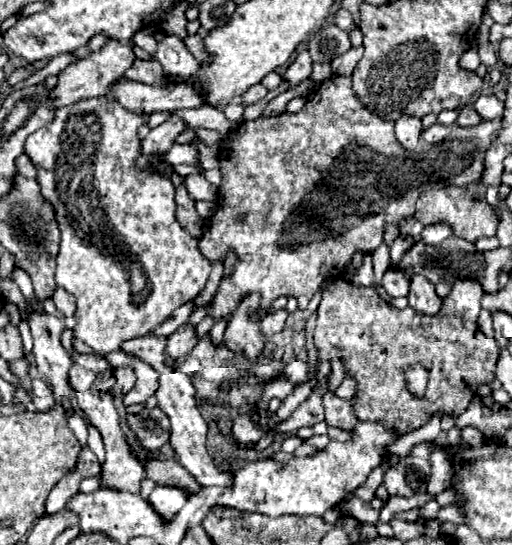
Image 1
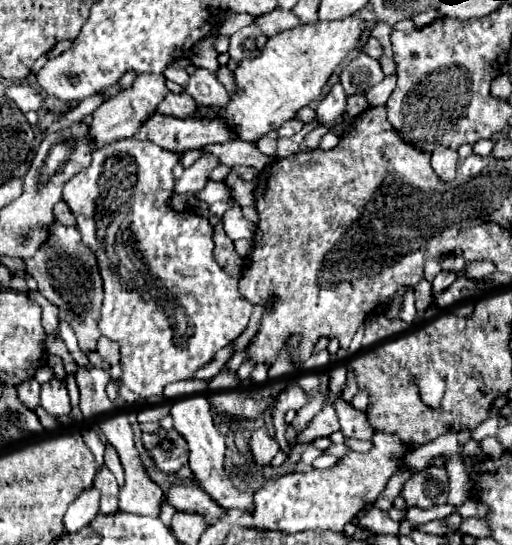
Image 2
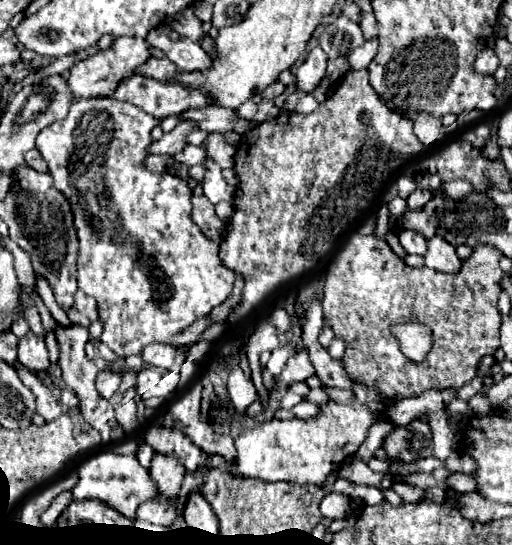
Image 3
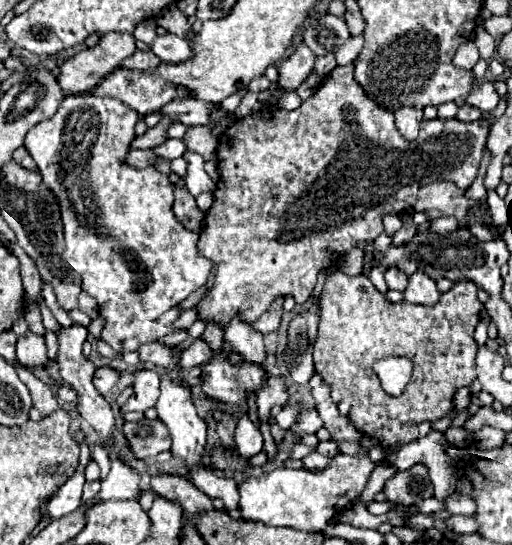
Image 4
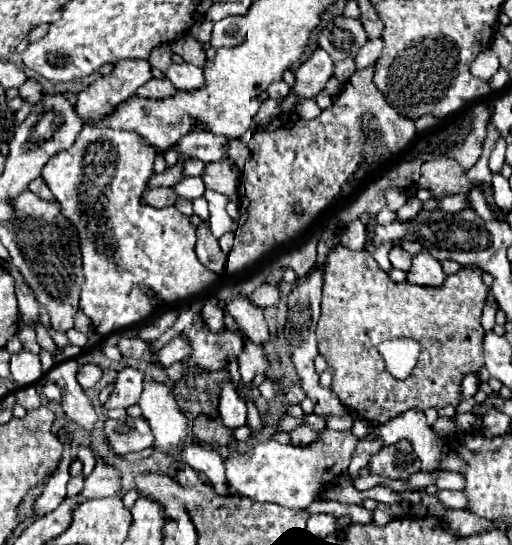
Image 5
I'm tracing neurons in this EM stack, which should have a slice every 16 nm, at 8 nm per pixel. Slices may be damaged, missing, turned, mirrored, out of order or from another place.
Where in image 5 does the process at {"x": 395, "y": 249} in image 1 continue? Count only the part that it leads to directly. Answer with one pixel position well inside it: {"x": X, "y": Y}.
{"x": 413, "y": 206}

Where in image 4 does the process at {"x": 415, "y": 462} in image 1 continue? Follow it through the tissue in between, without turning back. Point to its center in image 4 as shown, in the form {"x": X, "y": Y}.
{"x": 414, "y": 486}

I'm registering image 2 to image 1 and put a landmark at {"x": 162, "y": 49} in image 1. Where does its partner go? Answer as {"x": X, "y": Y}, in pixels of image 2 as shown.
{"x": 193, "y": 82}

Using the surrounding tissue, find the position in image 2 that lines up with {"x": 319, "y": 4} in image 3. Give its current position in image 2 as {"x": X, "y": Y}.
{"x": 339, "y": 41}

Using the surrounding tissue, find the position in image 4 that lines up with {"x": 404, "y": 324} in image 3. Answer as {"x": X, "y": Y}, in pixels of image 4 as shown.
{"x": 385, "y": 359}

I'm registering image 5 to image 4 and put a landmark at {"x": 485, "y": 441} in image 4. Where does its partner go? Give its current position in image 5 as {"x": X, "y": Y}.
{"x": 493, "y": 426}

